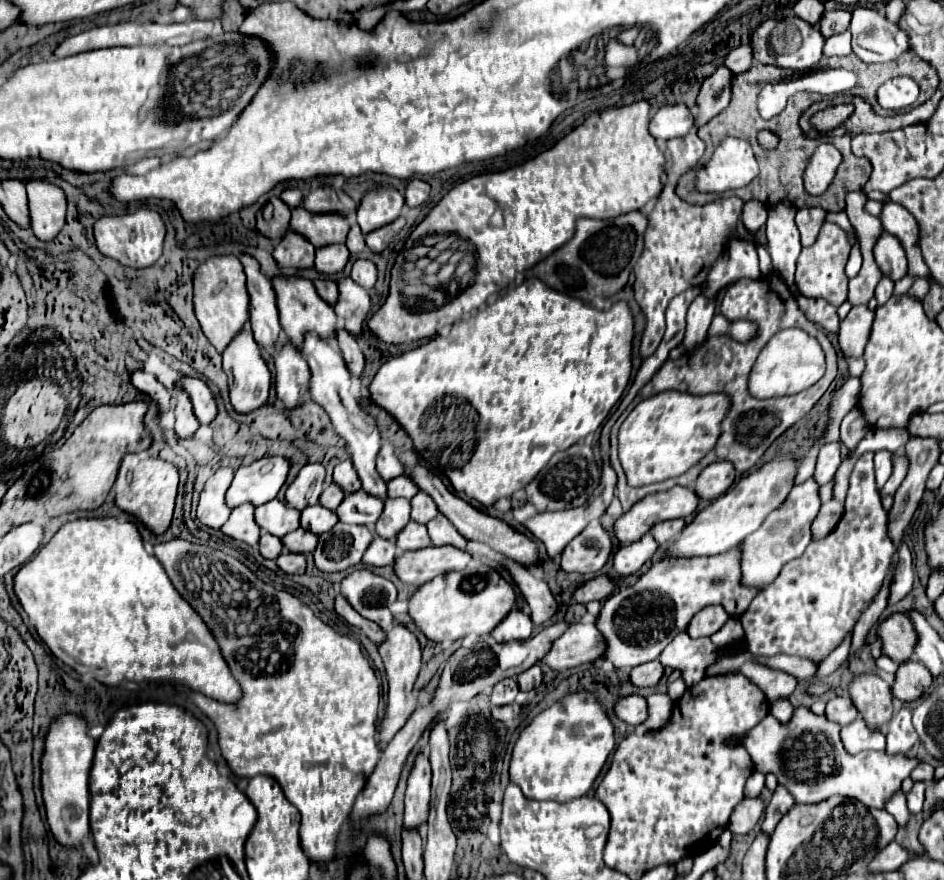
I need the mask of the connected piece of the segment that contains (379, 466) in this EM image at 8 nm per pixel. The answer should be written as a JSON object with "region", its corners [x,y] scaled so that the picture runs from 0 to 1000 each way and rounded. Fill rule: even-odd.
{"region":[[[405,502],[403,507],[403,514],[398,518],[398,534],[400,539],[407,543],[407,545],[413,545],[422,539],[428,539],[426,534],[426,525],[422,523],[419,514],[417,514],[417,507],[415,502]]]}

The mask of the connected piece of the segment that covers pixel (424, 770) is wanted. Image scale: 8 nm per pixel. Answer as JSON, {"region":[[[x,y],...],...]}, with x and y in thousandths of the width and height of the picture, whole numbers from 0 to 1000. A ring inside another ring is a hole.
{"region":[[[443,857],[439,873],[432,884],[430,895],[430,920],[428,920],[428,939],[432,943],[449,943],[456,925],[456,866],[449,857]]]}

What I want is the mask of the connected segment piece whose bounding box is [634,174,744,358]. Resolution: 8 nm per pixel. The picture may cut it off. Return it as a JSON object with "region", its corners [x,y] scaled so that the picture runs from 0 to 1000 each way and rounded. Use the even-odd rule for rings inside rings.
{"region":[[[708,198],[708,207],[693,236],[684,241],[686,259],[682,264],[682,286],[672,302],[672,339],[684,357],[684,373],[678,391],[680,407],[693,402],[703,382],[703,355],[710,341],[725,332],[729,325],[748,320],[754,300],[767,286],[769,273],[780,261],[788,234],[788,230],[780,223],[763,225],[746,234],[729,232],[716,220],[718,205],[718,198]]]}

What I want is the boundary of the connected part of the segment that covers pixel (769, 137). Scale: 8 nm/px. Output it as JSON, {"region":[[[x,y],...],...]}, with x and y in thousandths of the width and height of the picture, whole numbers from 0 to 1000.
{"region":[[[814,148],[805,149],[802,153],[802,158],[807,168],[814,170],[820,169],[824,164],[823,155]]]}

